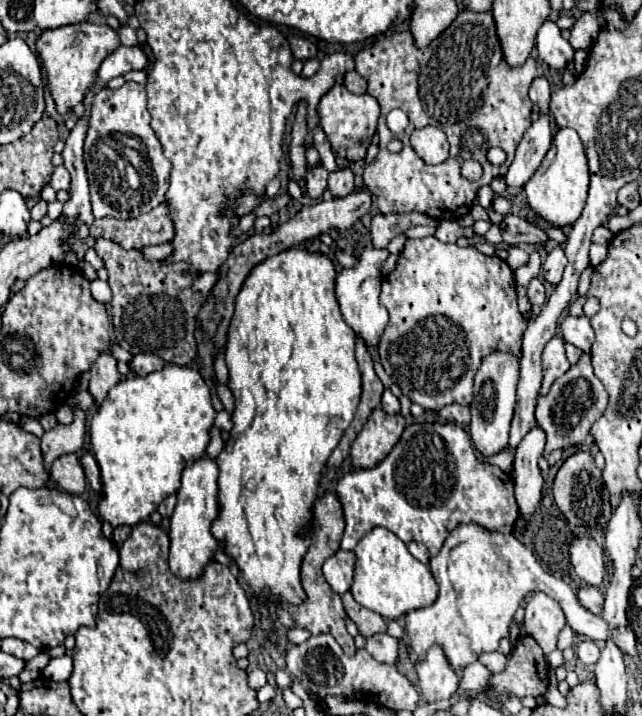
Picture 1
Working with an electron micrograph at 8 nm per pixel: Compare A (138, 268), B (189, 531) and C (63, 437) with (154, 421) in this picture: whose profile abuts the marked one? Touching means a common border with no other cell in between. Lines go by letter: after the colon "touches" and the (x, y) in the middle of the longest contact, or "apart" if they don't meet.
A: touches (178, 364)
B: touches (184, 468)
C: touches (87, 423)

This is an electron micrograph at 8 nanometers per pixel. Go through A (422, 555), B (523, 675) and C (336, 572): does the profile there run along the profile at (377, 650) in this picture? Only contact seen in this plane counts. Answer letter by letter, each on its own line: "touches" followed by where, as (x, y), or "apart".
A: apart
B: apart
C: apart

